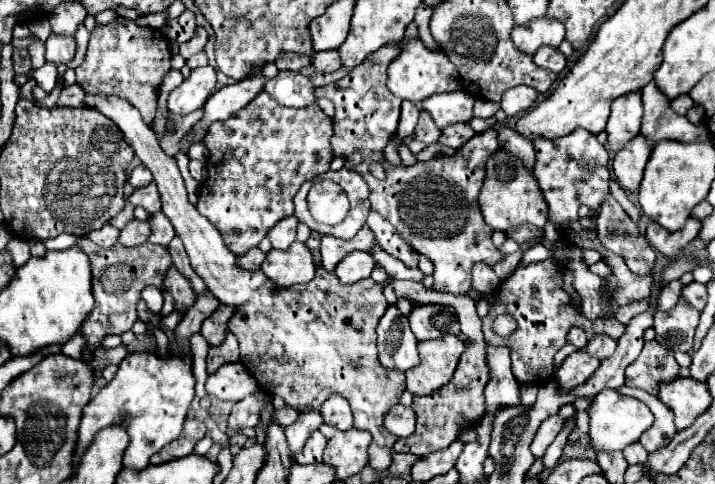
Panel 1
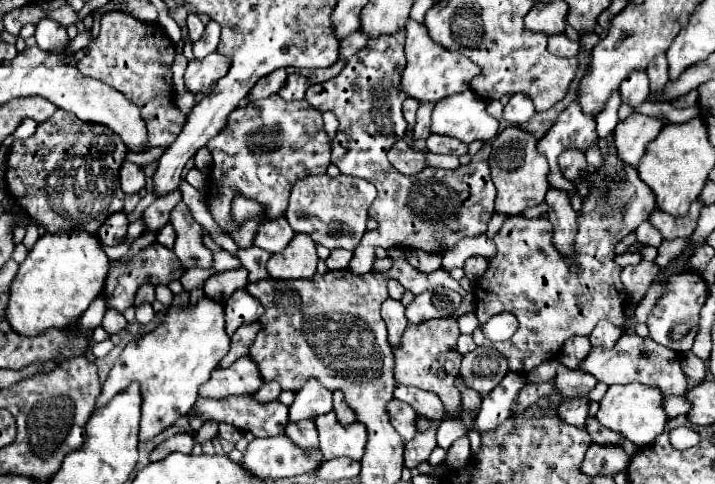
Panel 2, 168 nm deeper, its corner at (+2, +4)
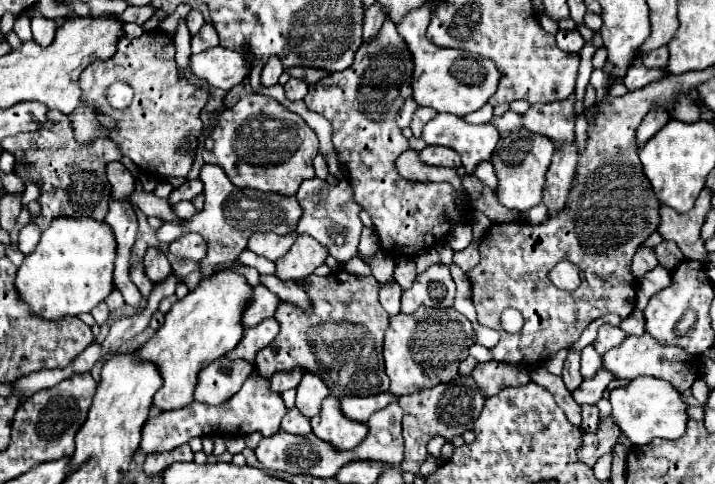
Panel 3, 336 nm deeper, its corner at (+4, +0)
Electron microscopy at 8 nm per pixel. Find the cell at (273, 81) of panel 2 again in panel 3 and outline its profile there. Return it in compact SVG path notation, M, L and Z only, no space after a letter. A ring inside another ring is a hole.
M269 57L267 63L263 65L261 85L263 85L263 87L271 87L271 85L275 85L281 73L283 73L283 63L279 61L279 57Z

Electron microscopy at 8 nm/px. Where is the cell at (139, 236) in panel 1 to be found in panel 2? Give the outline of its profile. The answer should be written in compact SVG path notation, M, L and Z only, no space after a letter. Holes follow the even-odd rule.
M173 191L169 197L161 197L155 199L143 213L141 219L145 223L145 231L157 231L161 229L161 225L169 223L169 211L173 209L173 205L181 199L181 191Z

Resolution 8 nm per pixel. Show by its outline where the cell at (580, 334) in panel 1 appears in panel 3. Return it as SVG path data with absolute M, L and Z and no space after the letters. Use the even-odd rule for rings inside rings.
M569 351L569 357L565 361L565 367L563 367L563 375L561 377L563 377L563 381L565 381L565 385L567 385L569 391L575 391L581 385L583 377L579 373L579 353Z

